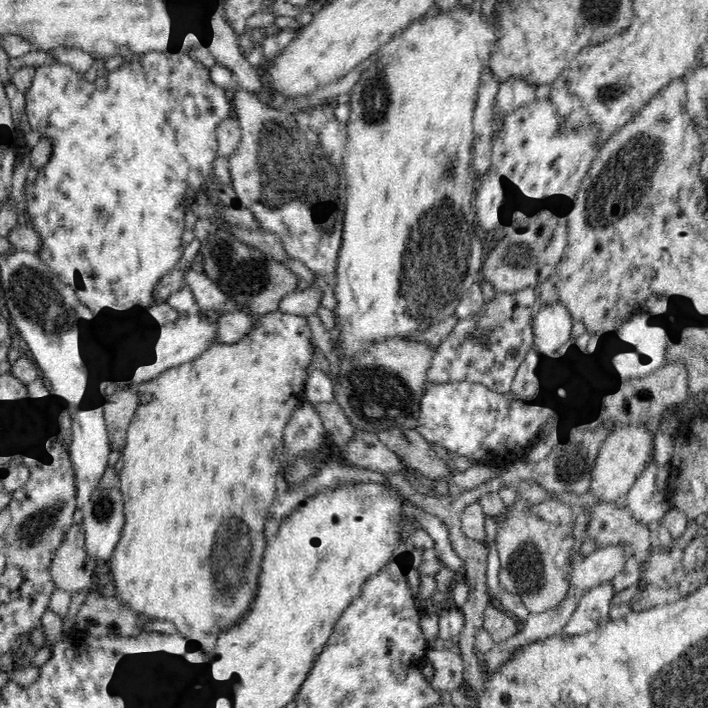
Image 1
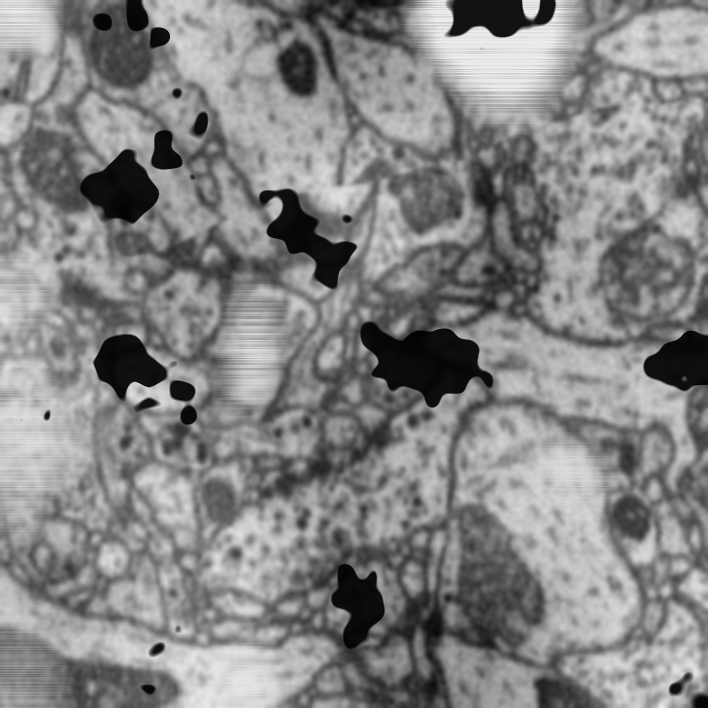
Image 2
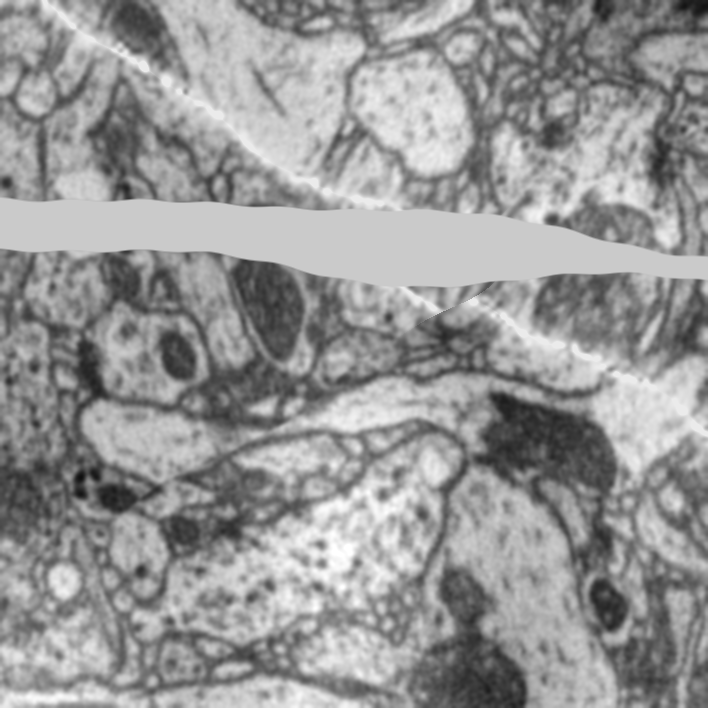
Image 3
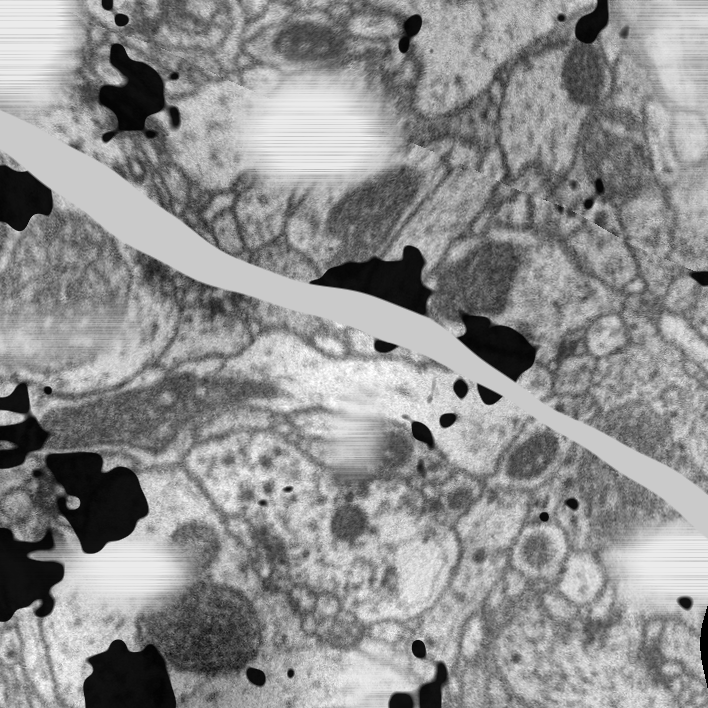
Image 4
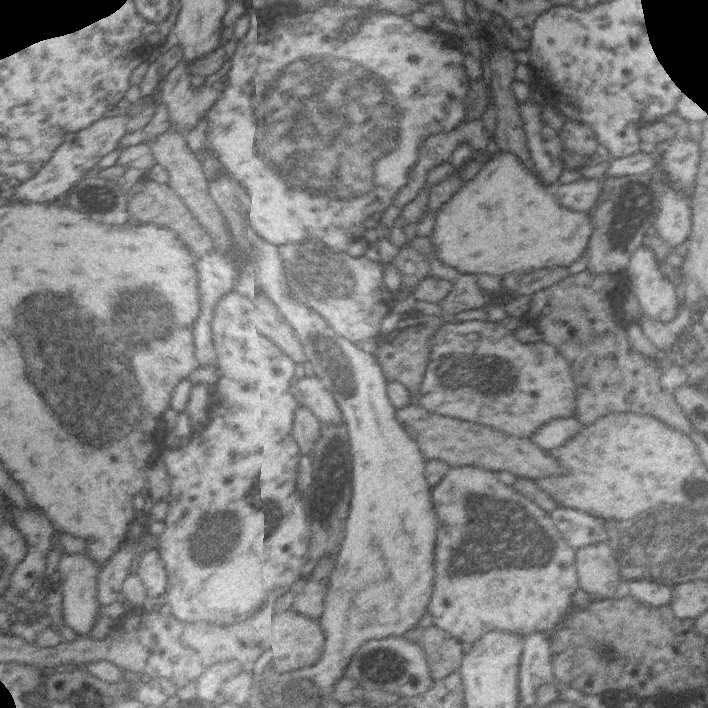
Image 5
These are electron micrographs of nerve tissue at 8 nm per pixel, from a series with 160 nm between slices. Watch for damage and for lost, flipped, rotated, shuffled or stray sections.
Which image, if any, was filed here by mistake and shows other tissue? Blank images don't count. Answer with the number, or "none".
none

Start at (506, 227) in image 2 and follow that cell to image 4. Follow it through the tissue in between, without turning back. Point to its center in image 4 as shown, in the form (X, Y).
(224, 230)

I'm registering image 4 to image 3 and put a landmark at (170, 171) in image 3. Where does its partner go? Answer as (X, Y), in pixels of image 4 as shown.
(556, 169)

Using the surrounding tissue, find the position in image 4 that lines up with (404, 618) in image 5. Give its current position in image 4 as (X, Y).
(518, 417)

